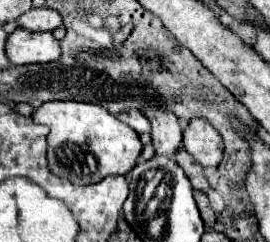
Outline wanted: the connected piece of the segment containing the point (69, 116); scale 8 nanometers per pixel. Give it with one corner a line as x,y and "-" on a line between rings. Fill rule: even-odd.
47,101
35,109
33,121
51,129
47,135
47,159
51,171
77,185
97,183
107,175
127,175
143,149
139,135
127,123
119,121
105,107
93,103

